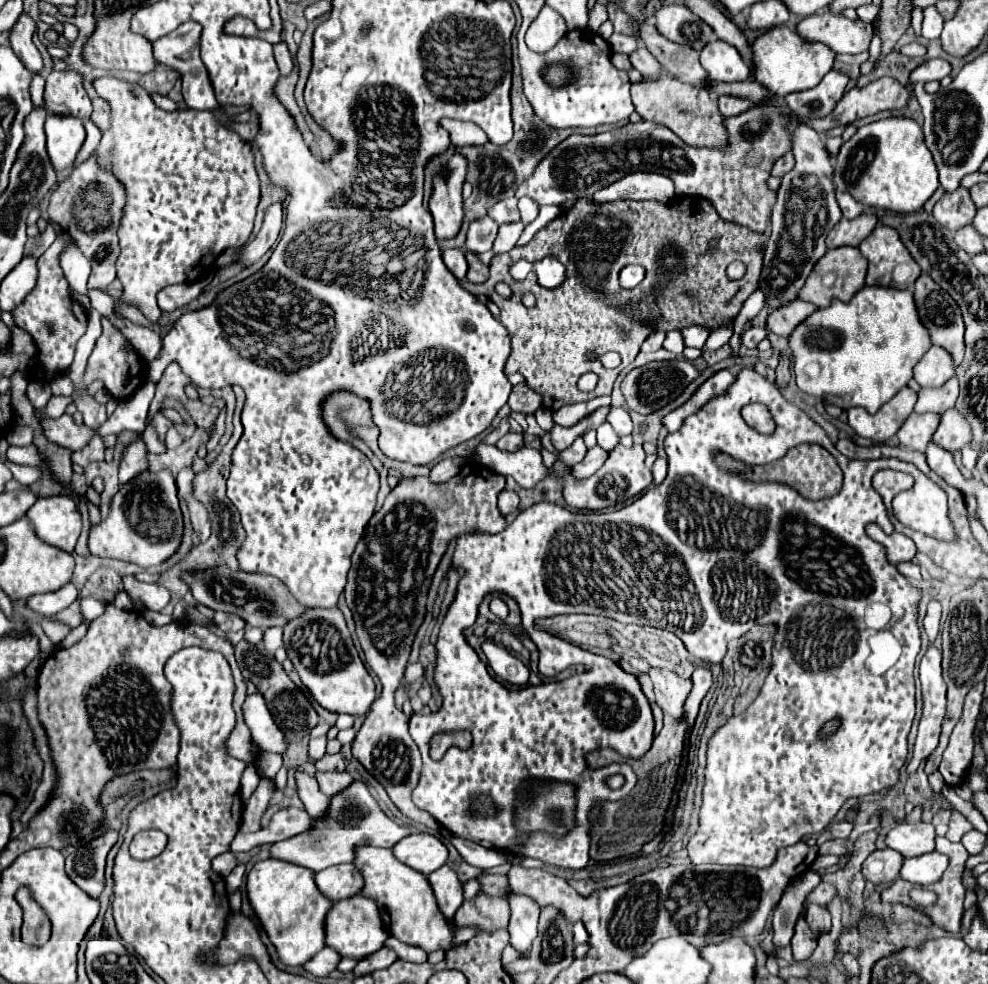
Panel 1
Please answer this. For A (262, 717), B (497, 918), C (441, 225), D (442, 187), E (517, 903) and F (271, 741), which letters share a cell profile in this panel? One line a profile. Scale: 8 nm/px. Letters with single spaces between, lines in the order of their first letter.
A F
B
C D
E

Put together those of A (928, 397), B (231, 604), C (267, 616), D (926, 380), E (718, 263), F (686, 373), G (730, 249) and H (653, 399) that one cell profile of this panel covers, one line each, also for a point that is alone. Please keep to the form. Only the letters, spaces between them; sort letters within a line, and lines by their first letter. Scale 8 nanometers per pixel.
A
B C
D
E G
F H

